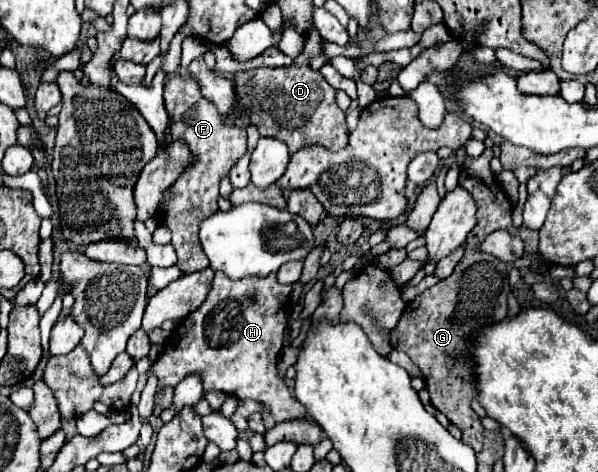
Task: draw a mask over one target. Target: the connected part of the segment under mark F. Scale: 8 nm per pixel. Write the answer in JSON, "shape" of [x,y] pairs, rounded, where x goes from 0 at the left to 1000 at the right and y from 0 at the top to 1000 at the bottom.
{"shape":[[[281,167],[274,184],[274,214],[284,248],[284,294],[304,294],[314,307],[324,345],[318,345],[311,362],[304,362],[304,371],[278,400],[284,409],[284,422],[274,426],[264,451],[264,472],[278,477],[288,494],[288,519],[298,540],[294,561],[311,578],[328,578],[348,566],[348,549],[338,532],[338,519],[331,515],[334,472],[365,447],[368,379],[378,375],[385,354],[415,324],[411,278],[378,261],[358,218],[351,218],[351,210],[338,201],[334,180],[324,167]]]}

